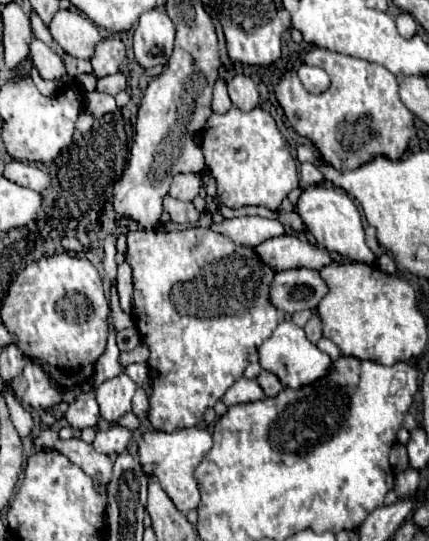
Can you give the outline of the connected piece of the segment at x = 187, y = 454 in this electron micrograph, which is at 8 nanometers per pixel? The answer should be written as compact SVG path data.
M189 427L189 429L179 429L173 433L145 433L141 443L139 443L139 463L145 471L145 475L155 473L163 491L169 495L169 499L175 503L181 513L187 513L191 509L199 507L201 501L201 491L199 483L195 479L195 469L203 461L203 457L211 451L213 447L213 437L209 431L199 429L199 427Z

